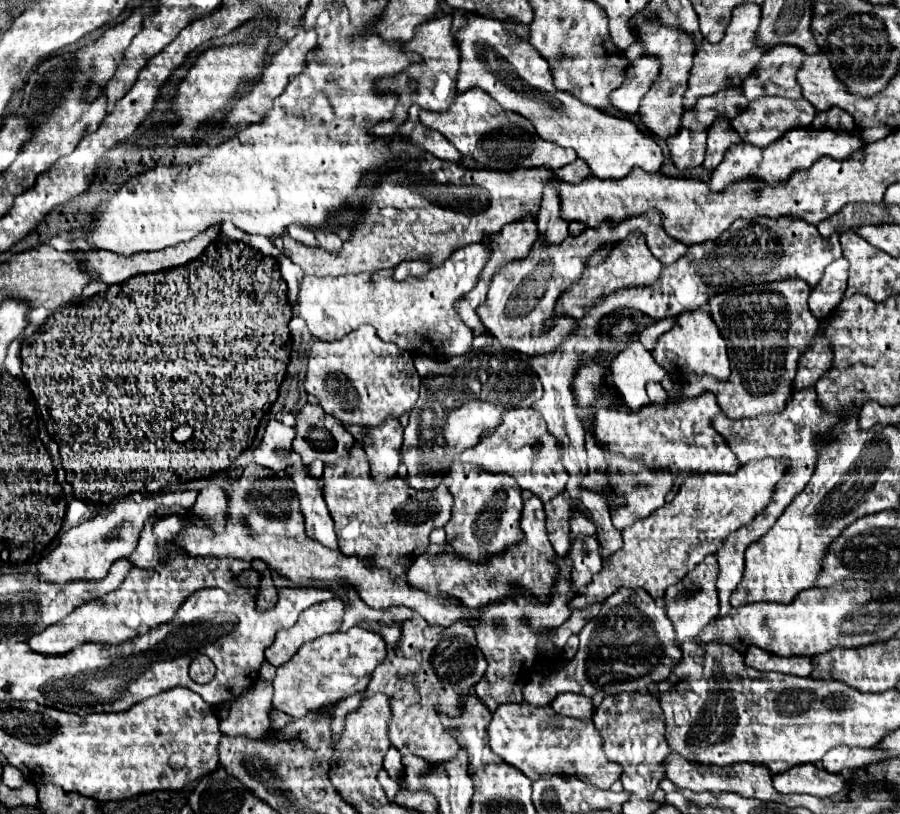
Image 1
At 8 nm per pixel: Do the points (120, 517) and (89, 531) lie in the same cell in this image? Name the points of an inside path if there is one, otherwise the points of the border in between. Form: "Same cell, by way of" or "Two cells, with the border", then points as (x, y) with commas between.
Same cell, by way of (104, 525)

